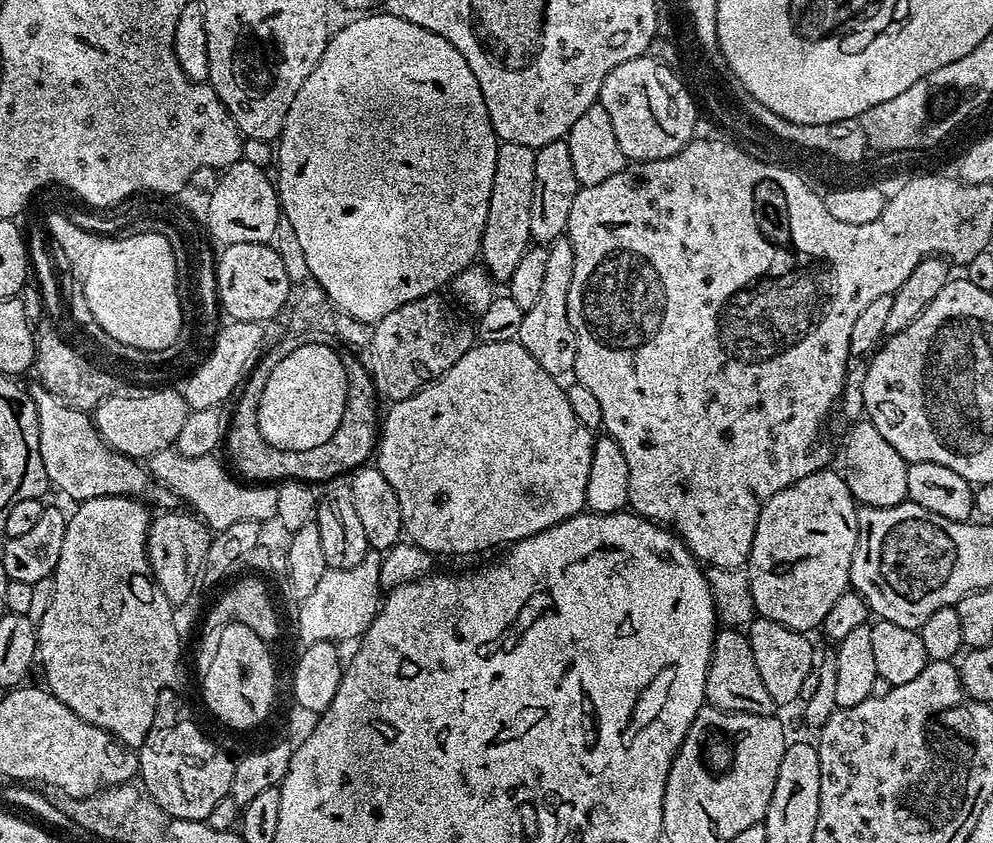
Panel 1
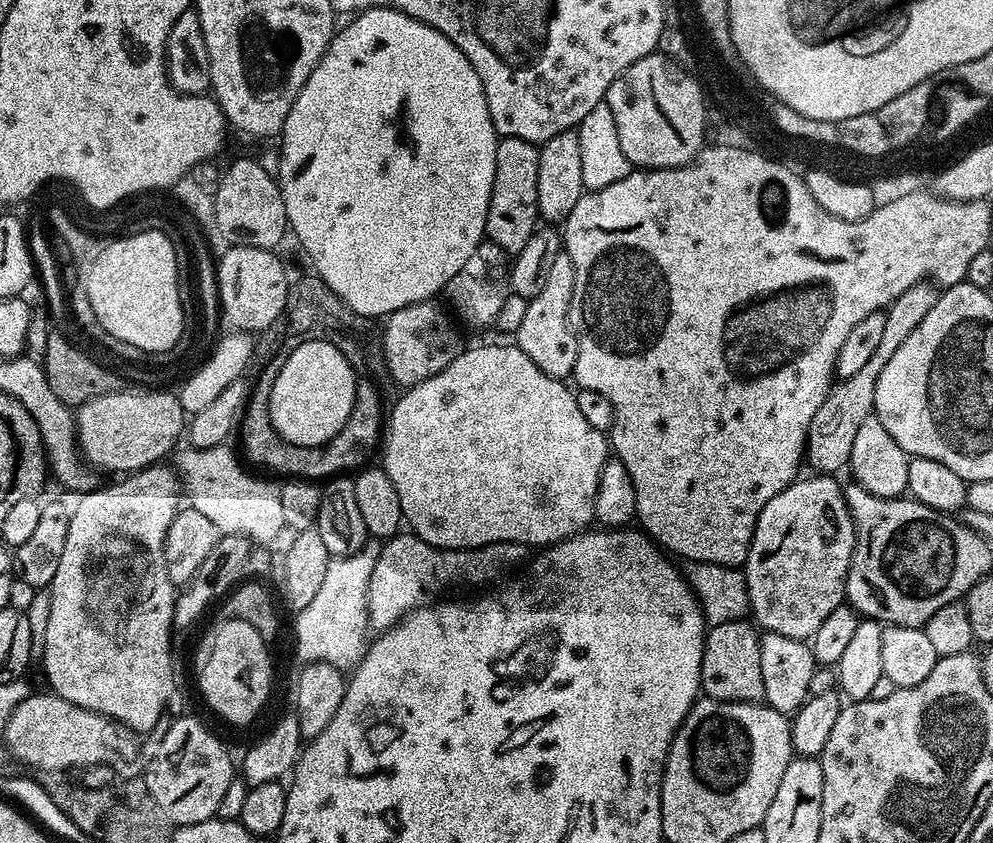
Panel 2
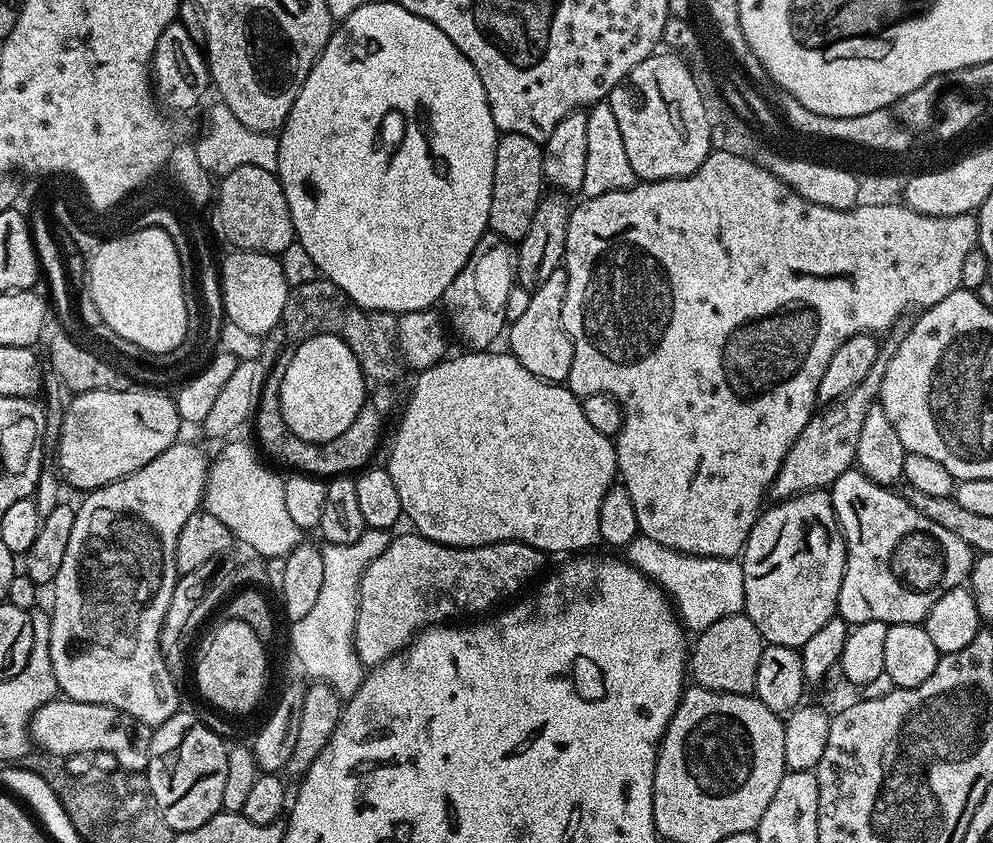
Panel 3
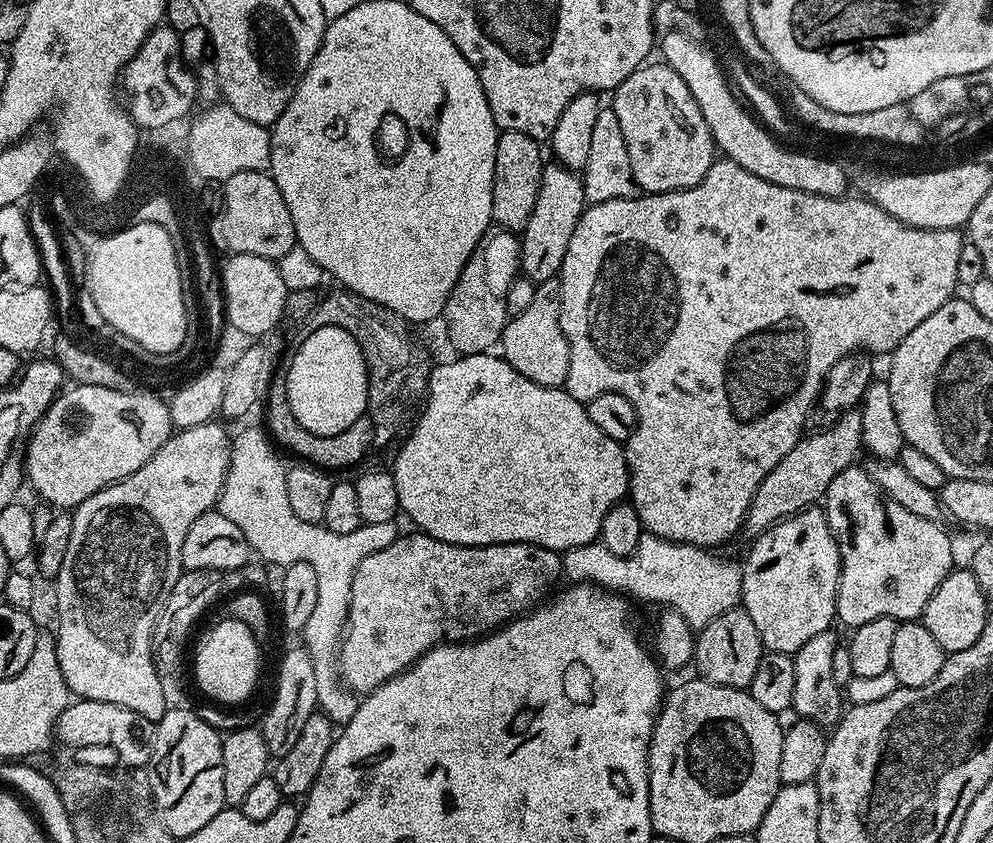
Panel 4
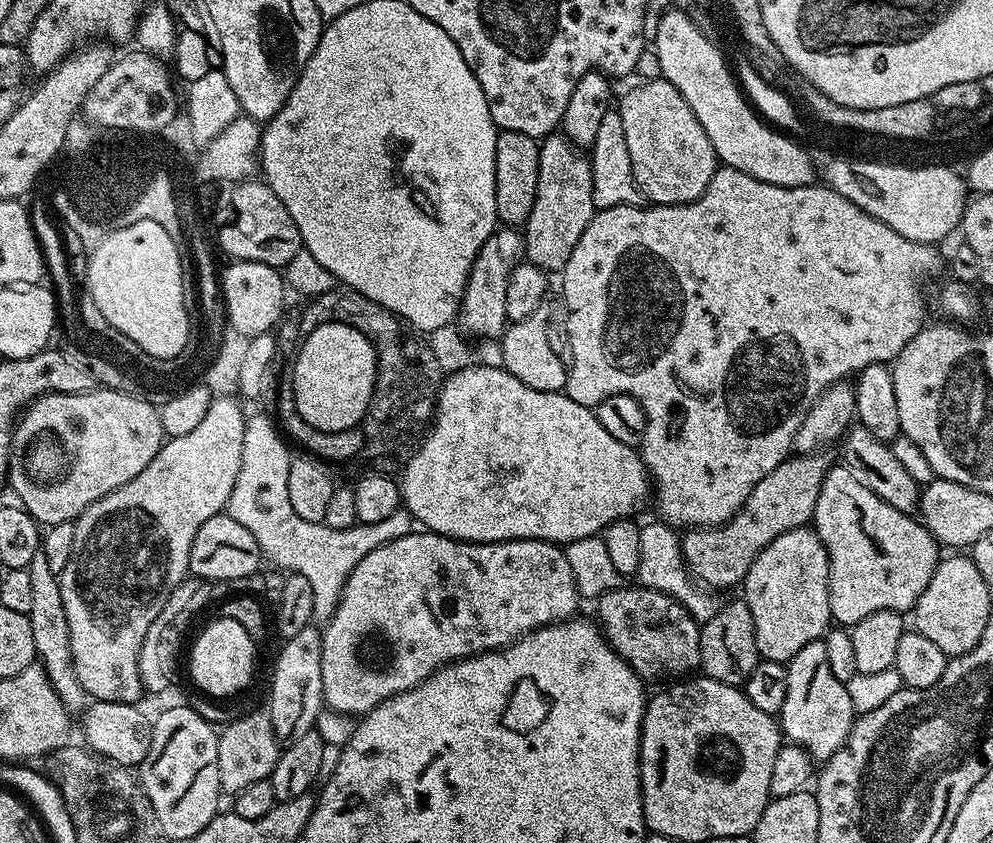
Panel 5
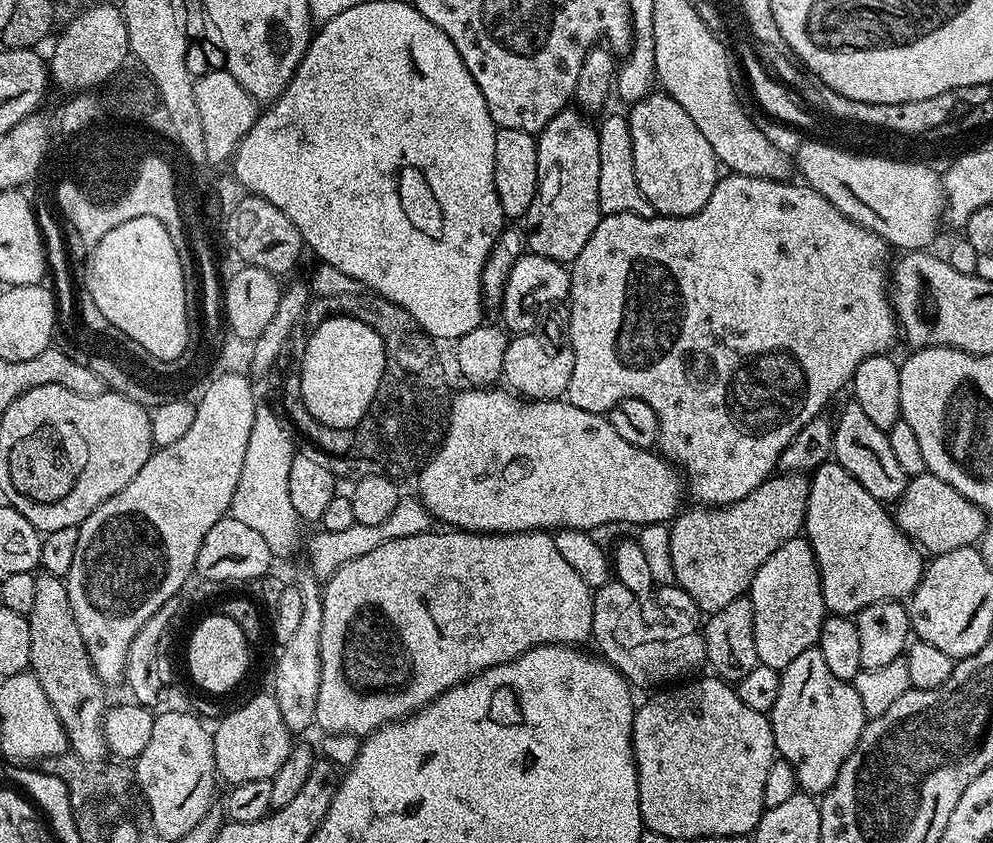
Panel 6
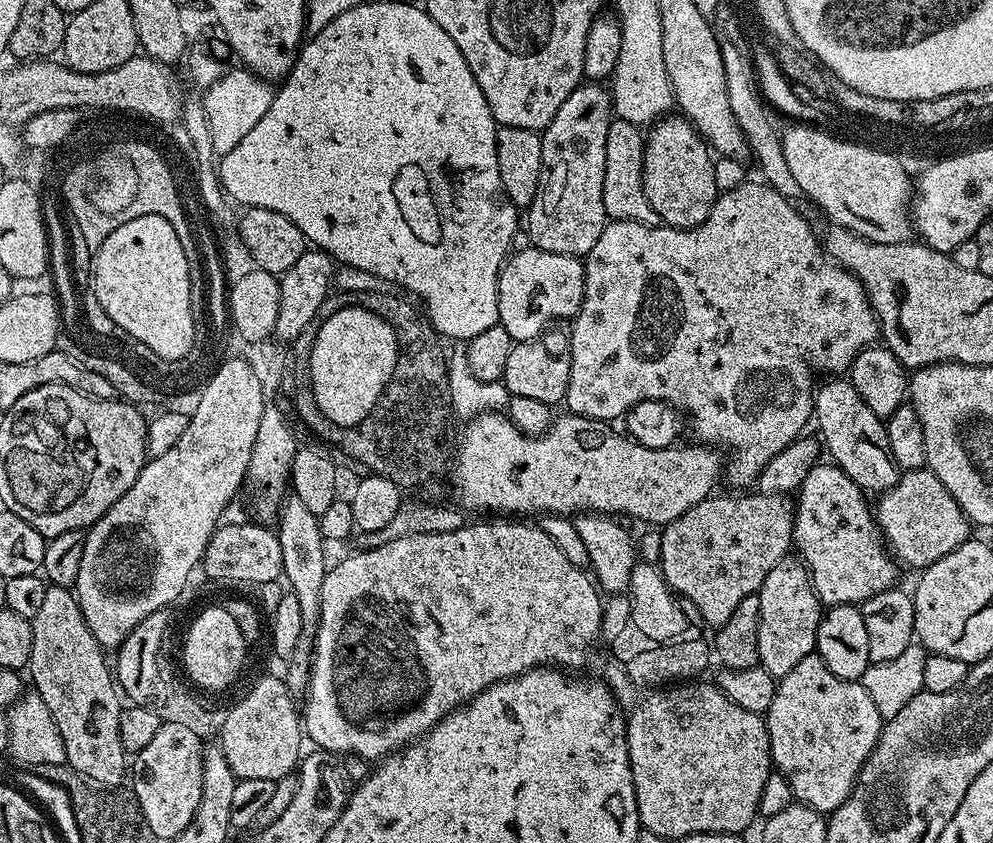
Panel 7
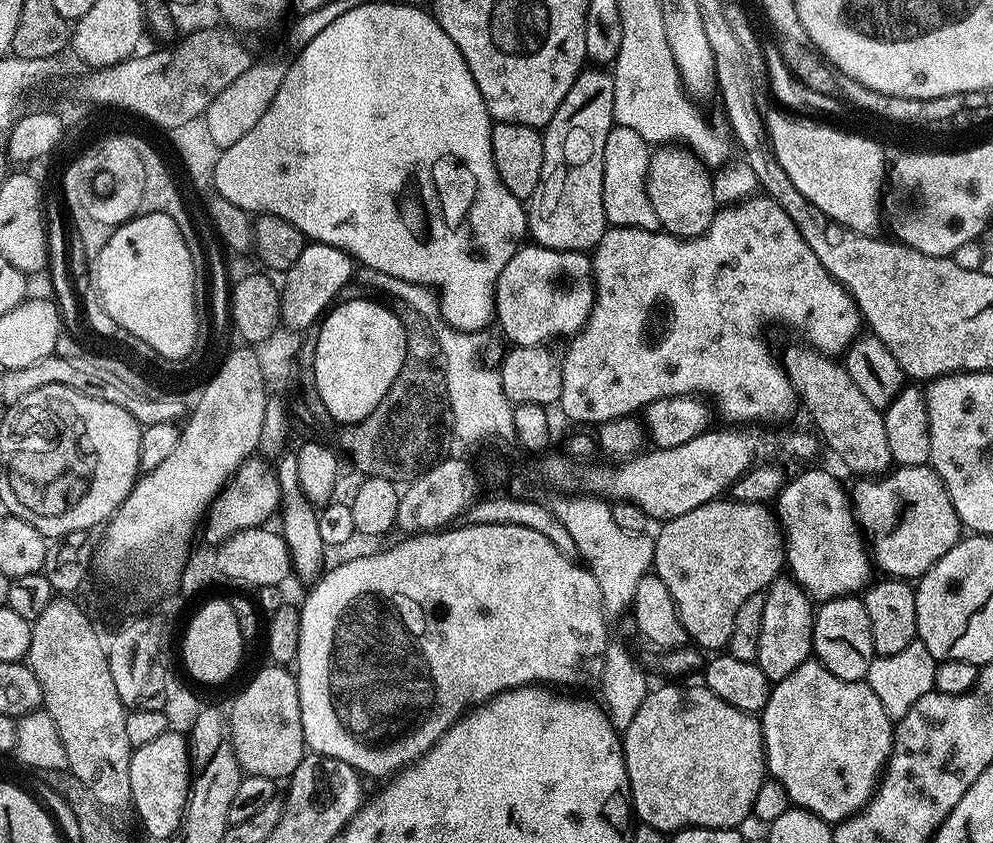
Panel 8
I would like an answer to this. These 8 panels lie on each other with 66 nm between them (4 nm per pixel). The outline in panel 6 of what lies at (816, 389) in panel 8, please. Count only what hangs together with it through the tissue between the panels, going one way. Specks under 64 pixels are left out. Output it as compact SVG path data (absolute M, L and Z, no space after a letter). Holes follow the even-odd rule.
M848 402L841 410L840 417L835 417L832 451L835 463L844 467L875 500L895 502L906 490L910 478L902 470L902 465L894 459L894 449L888 441L888 434L870 422L862 406Z

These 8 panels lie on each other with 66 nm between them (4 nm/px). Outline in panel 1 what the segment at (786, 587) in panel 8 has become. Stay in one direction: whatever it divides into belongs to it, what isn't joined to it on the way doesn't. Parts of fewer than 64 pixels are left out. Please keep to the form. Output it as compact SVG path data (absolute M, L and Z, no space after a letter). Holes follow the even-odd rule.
M821 470L810 474L790 486L786 486L786 490L778 490L778 494L774 494L774 498L770 498L770 502L766 502L766 506L758 518L758 530L754 530L754 546L750 550L750 558L746 565L750 592L753 594L757 613L765 616L768 620L782 622L782 626L786 626L790 630L805 634L811 633L811 628L819 629L823 625L826 614L830 614L830 609L834 607L834 602L838 602L838 598L842 598L842 594L849 591L852 579L852 563L854 562L854 554L860 537L860 514L857 502L852 497L848 481L844 479L839 471L832 471Z

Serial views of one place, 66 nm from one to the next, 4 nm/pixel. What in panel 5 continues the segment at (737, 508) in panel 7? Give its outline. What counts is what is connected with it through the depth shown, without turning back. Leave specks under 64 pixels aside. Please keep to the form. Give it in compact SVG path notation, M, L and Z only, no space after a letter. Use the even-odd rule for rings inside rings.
M811 452L805 456L789 455L754 490L750 498L724 524L717 528L693 528L683 533L680 552L684 567L701 585L709 589L732 588L743 581L750 570L754 558L786 530L803 528L812 520L822 490L822 482L830 467L824 452ZM709 584L709 585L708 585Z

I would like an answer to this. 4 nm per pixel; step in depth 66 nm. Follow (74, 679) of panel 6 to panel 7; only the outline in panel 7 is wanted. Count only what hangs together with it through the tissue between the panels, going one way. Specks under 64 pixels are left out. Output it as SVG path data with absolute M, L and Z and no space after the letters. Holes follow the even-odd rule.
M49 586L44 595L38 614L34 614L32 622L32 645L26 672L32 675L31 687L46 702L46 710L50 710L50 718L58 726L62 734L62 746L66 750L66 762L76 772L80 772L101 788L109 790L123 785L126 780L126 749L120 733L120 713L122 711L121 693L114 679L110 660L107 660L105 649L90 634L90 626L86 626L86 618L82 618L82 610L76 601L76 593L72 588Z

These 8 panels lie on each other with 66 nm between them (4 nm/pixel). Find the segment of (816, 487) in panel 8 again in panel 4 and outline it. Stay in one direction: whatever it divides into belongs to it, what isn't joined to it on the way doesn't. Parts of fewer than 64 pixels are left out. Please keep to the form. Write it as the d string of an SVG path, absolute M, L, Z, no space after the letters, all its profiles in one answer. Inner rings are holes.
M860 466L842 470L842 474L830 482L822 511L840 551L836 620L844 623L848 630L855 630L866 622L874 622L874 618L912 622L923 617L926 602L930 602L934 590L954 571L952 540L939 528L941 525L935 520L918 518L918 514L910 514L910 510L898 506L898 502L889 500Z

